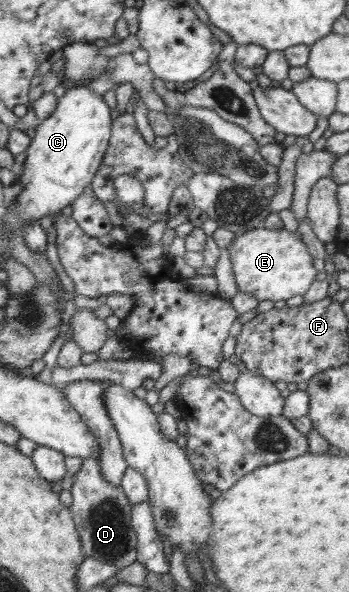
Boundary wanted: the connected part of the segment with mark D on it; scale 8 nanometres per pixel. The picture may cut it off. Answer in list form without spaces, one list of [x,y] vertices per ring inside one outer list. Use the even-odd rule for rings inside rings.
[[[84,458],[82,467],[72,476],[74,484],[72,490],[71,511],[76,531],[80,535],[83,554],[86,557],[96,558],[100,561],[110,561],[113,566],[118,566],[121,570],[137,560],[137,534],[131,525],[131,513],[133,504],[129,502],[126,493],[121,486],[113,486],[105,480],[100,464],[93,458]]]

